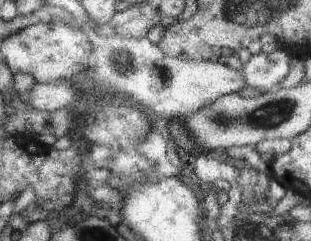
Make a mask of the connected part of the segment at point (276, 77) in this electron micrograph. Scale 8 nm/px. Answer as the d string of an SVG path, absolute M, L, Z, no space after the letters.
M269 47L257 55L251 55L243 65L246 93L251 89L267 92L279 85L289 73L291 56L285 49Z

